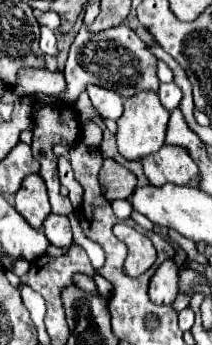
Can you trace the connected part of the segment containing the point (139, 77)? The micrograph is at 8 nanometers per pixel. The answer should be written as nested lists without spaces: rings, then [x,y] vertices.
[[[118,25],[92,35],[86,33],[86,29],[82,27],[70,47],[70,55],[64,69],[66,83],[68,83],[66,95],[62,95],[62,99],[46,97],[44,103],[50,103],[54,107],[60,107],[62,103],[74,103],[88,83],[116,91],[124,99],[144,89],[156,91],[156,63],[158,63],[158,57],[128,25]]]

